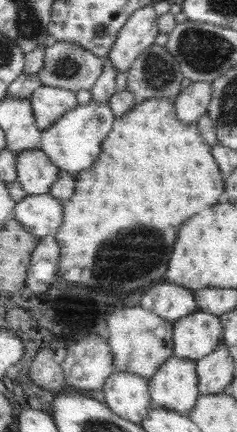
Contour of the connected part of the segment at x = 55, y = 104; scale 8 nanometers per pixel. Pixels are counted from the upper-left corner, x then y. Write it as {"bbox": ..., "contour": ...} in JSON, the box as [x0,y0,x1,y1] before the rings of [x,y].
{"bbox":[30,85,78,129],"contour":[[[41,85],[30,97],[36,113],[37,125],[49,129],[64,113],[77,107],[78,92],[55,86]]]}

